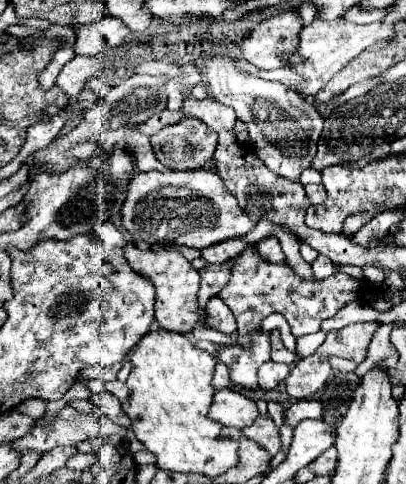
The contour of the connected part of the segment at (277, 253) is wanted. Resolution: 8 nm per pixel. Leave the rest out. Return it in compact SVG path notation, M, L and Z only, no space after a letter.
M266 237L266 239L262 239L262 241L258 243L258 251L260 251L260 255L262 255L266 261L270 261L270 263L282 263L282 261L286 259L276 237Z

